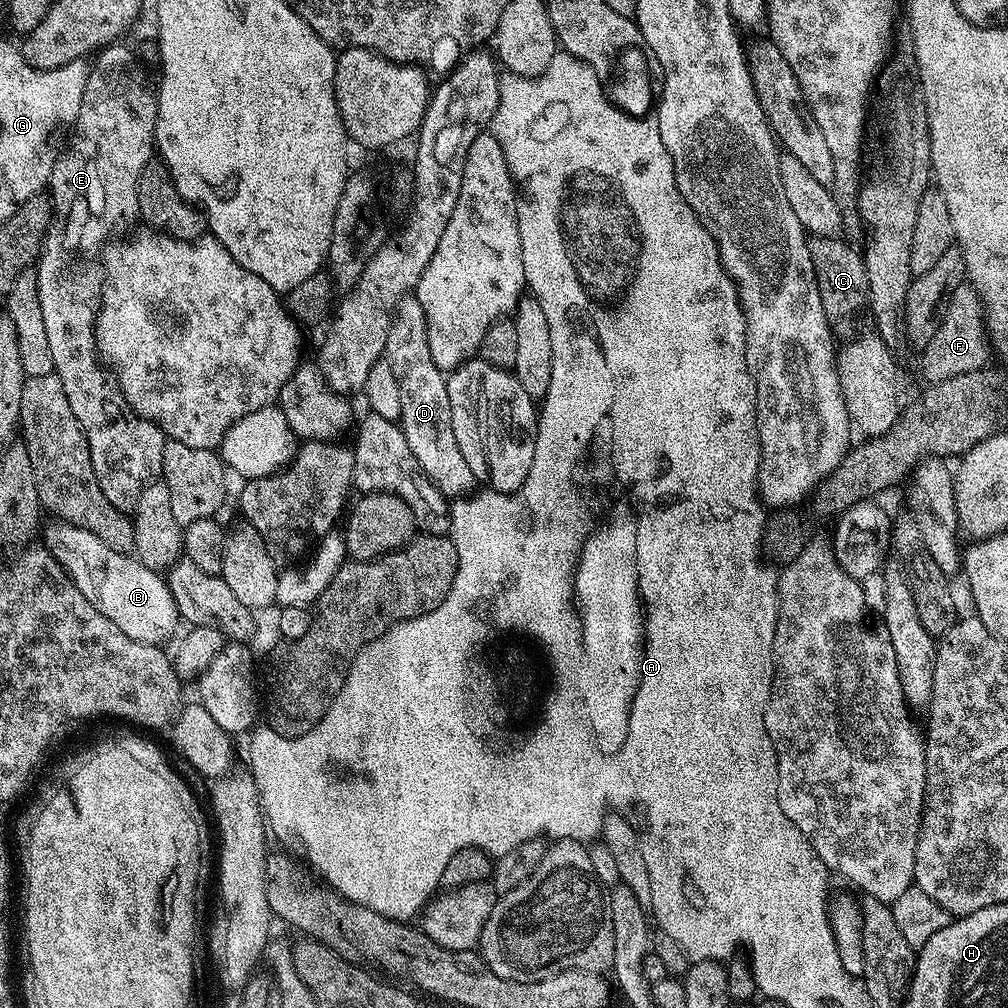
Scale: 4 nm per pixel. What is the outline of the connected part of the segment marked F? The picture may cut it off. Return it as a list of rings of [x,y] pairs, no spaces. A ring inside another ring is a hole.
[[[962,282],[953,292],[949,292],[940,318],[934,330],[934,338],[919,353],[920,368],[925,381],[935,382],[956,378],[967,372],[978,372],[985,367],[990,356],[990,341],[984,323],[984,305],[971,284]]]

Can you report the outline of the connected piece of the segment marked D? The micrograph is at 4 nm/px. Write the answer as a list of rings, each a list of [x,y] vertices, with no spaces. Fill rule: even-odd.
[[[407,294],[396,304],[382,358],[398,381],[398,394],[402,402],[398,423],[404,431],[410,451],[414,453],[414,458],[418,458],[418,466],[445,497],[460,498],[471,493],[478,481],[470,466],[466,466],[462,450],[458,450],[458,438],[454,438],[454,426],[450,418],[446,372],[434,366],[434,358],[430,358],[426,314],[415,295]]]

